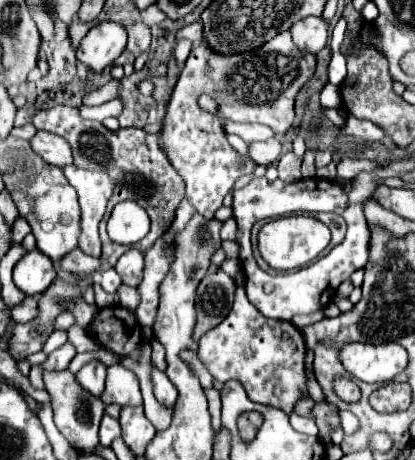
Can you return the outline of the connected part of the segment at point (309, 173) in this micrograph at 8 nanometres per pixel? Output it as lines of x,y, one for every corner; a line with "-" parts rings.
311,150
311,152
305,152
305,156
303,156
303,166
301,166
303,178
313,178
315,176
315,152
317,150

